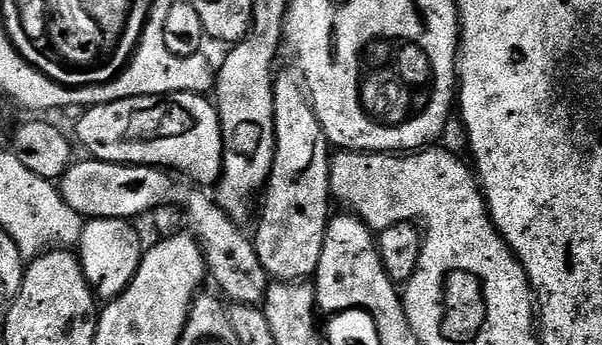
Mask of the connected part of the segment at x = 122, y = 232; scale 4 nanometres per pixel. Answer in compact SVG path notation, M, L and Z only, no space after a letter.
M89 219L85 223L79 246L79 260L87 283L105 303L121 294L131 279L135 279L135 271L139 271L143 244L141 245L140 235L129 225L132 224L128 220L119 219Z

